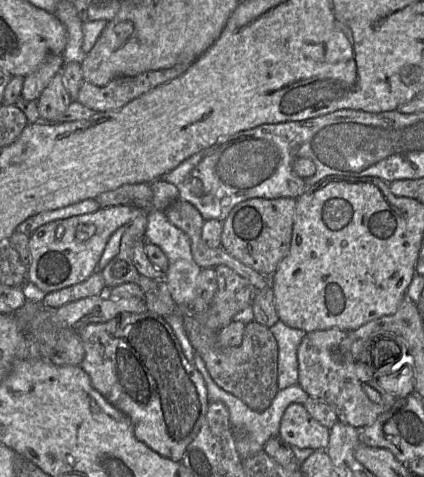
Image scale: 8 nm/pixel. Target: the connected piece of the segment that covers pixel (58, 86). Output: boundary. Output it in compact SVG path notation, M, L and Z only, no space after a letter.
M57 74L37 99L40 120L56 122L68 109L72 101L62 74Z

